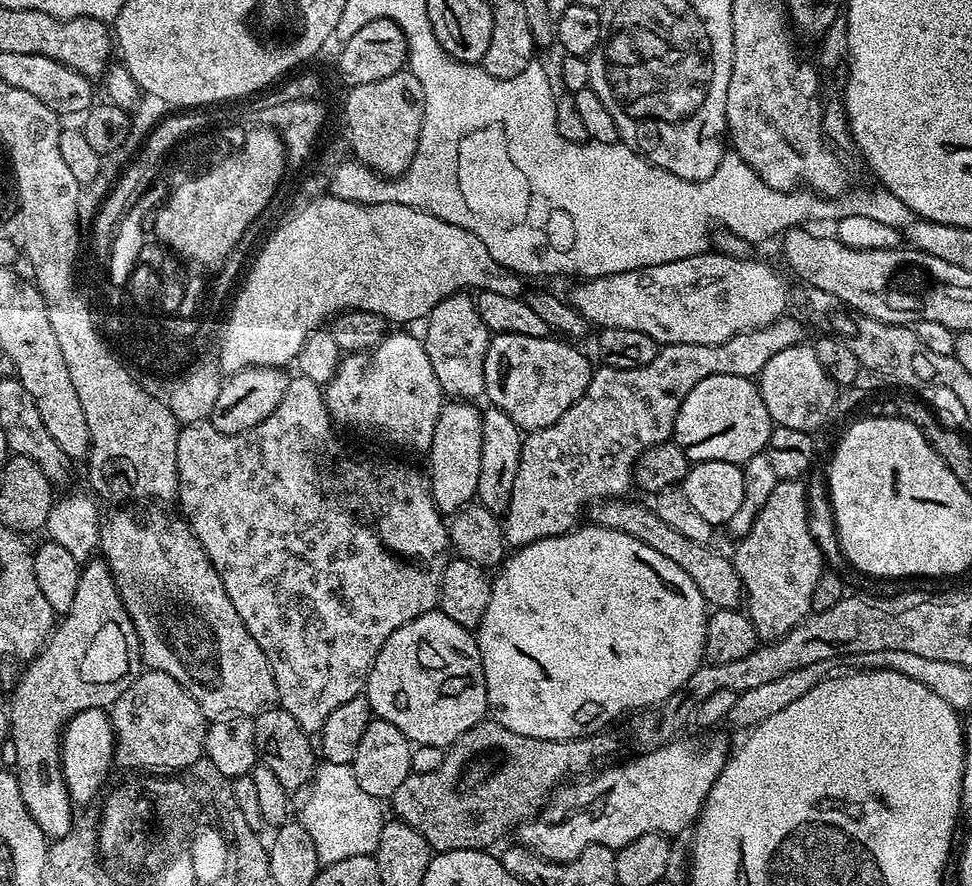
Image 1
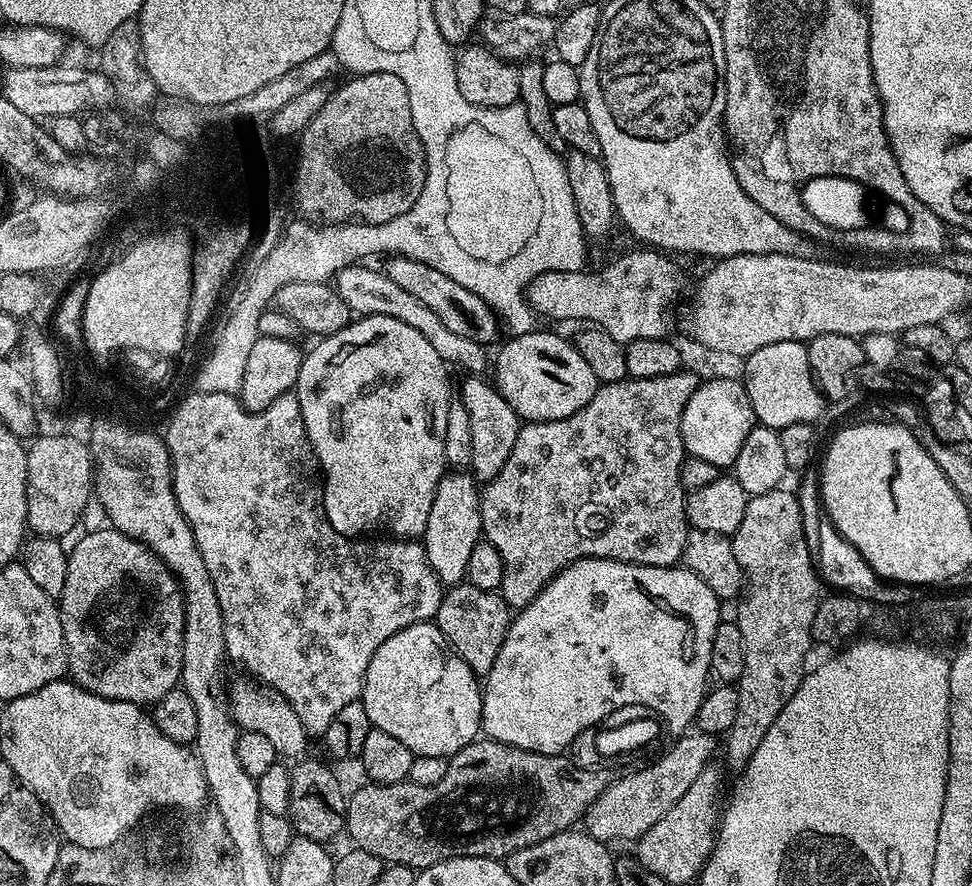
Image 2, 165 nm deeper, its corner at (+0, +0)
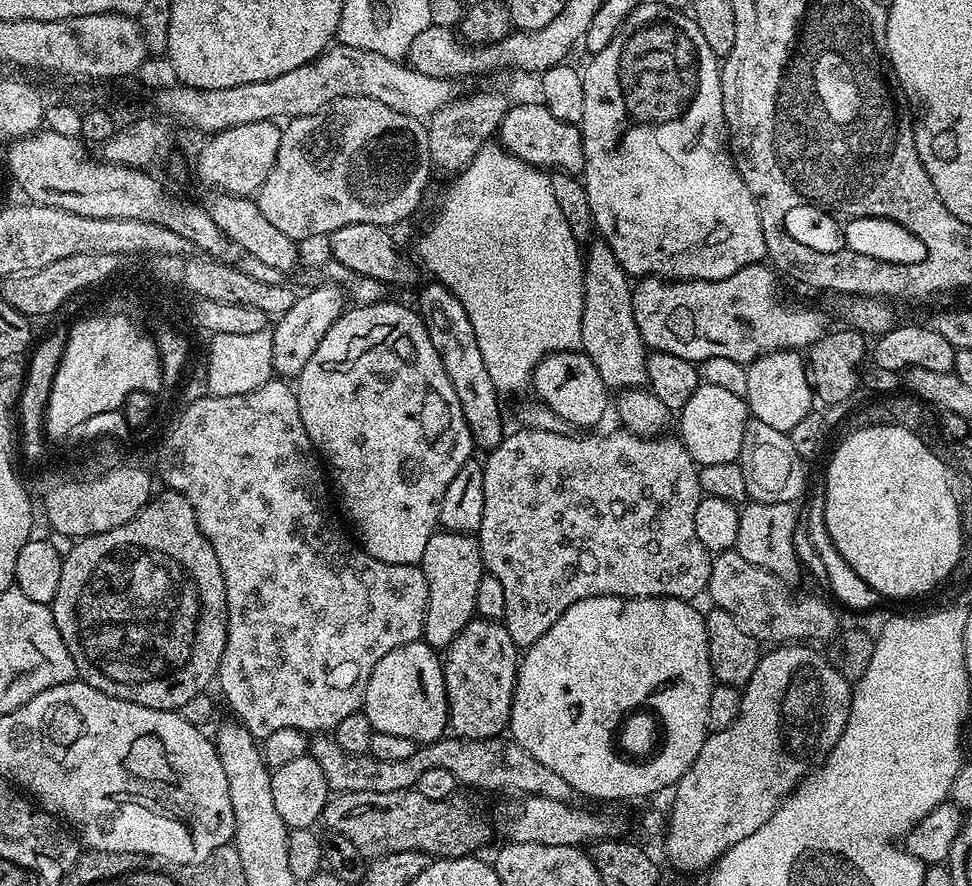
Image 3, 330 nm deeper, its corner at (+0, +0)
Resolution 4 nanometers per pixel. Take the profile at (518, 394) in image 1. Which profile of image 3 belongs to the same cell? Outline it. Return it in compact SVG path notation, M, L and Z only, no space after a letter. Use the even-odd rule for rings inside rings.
M582 350L549 352L536 363L530 381L536 387L539 399L554 413L561 415L573 429L592 430L596 423L610 412L610 390L598 374L598 366Z

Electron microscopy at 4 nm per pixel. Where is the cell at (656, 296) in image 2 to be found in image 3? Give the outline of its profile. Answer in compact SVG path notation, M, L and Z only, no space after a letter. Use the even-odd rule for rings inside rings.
M767 263L751 264L742 270L738 270L730 278L721 280L662 280L659 276L646 276L635 281L632 290L632 305L634 306L634 322L638 322L638 330L642 334L645 344L654 352L665 352L666 354L678 354L678 358L686 358L693 362L700 360L733 360L736 364L747 366L758 357L767 352L783 352L785 350L808 350L816 340L822 339L829 331L828 320L816 308L807 308L804 304L791 304L784 300L780 293L780 284L777 273Z

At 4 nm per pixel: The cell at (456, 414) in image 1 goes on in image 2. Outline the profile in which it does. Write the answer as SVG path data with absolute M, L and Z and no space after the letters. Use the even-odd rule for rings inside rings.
M449 471L438 482L438 490L430 506L430 518L426 518L426 530L422 537L426 558L441 584L451 586L465 579L470 550L474 550L481 538L480 488L477 481L471 471Z

